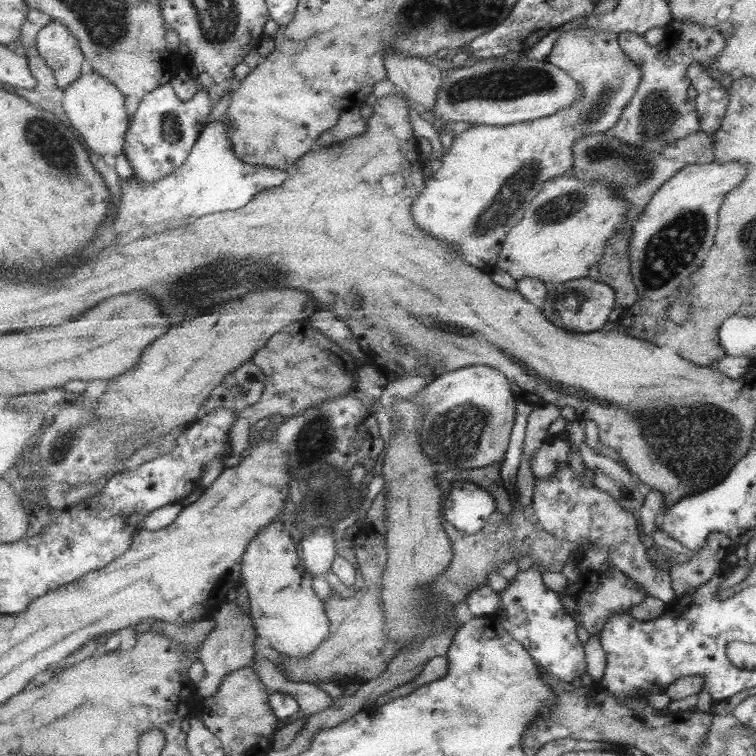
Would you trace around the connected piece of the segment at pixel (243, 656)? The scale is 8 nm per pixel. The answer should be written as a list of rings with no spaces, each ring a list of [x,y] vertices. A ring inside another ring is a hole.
[[[233,601],[226,602],[219,607],[214,620],[216,629],[200,648],[200,662],[206,670],[205,678],[198,683],[196,688],[196,701],[201,699],[211,699],[218,693],[219,687],[223,684],[225,677],[240,668],[245,668],[247,664],[254,662],[255,640],[258,631],[255,630],[251,610],[245,614]]]

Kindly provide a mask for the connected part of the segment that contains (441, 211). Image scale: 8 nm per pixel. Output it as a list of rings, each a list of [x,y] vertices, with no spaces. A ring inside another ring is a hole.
[[[589,29],[565,31],[553,41],[545,61],[561,67],[571,78],[577,79],[584,95],[570,108],[561,109],[549,117],[501,126],[477,124],[454,137],[451,147],[442,155],[442,164],[433,171],[426,189],[413,202],[414,219],[420,229],[449,243],[458,250],[464,261],[480,269],[496,264],[507,235],[521,222],[531,198],[541,190],[541,186],[569,170],[571,162],[574,162],[575,142],[585,135],[610,130],[641,78],[639,62],[632,61],[620,49],[613,33],[598,33]]]

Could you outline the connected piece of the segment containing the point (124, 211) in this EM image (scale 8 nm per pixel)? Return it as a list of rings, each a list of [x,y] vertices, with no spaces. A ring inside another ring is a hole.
[[[224,118],[207,124],[185,164],[157,182],[144,182],[136,176],[122,179],[123,198],[118,210],[117,232],[127,234],[133,226],[137,225],[157,226],[155,230],[159,230],[165,222],[175,222],[179,218],[202,217],[208,214],[239,210],[249,204],[258,192],[281,186],[288,179],[289,174],[285,170],[265,166],[255,167],[243,162],[243,159],[235,154],[229,129]]]

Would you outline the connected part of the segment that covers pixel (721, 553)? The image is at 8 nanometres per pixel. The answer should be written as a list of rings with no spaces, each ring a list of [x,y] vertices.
[[[721,533],[707,536],[707,544],[695,551],[690,559],[681,559],[673,563],[668,570],[670,587],[675,596],[683,597],[690,590],[707,582],[717,568],[722,568],[724,559],[734,551],[734,543]]]

